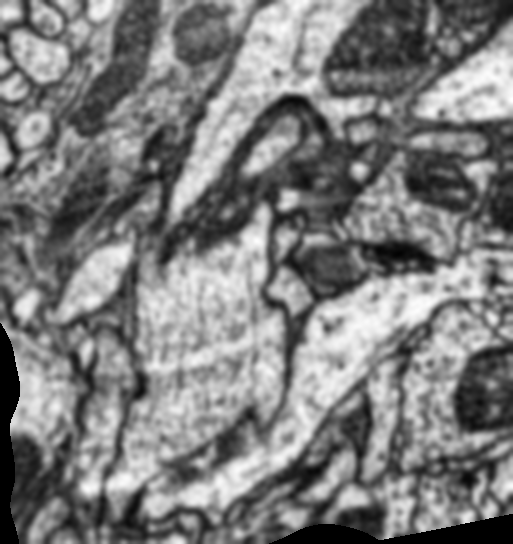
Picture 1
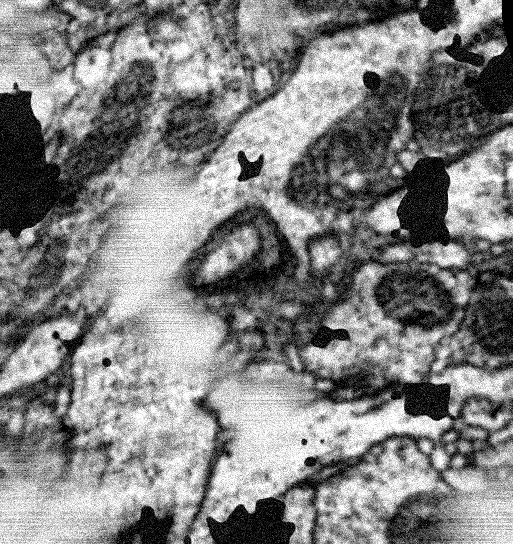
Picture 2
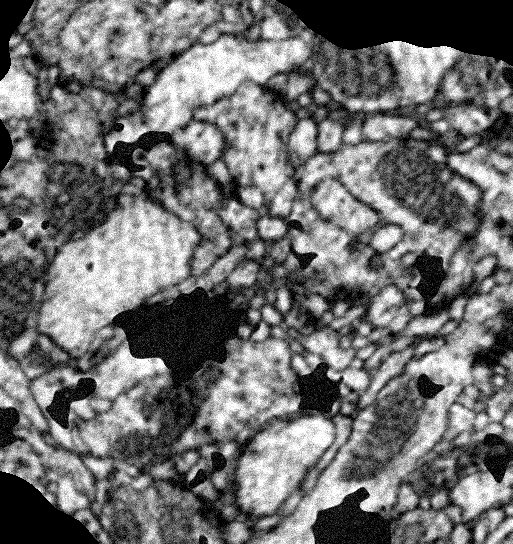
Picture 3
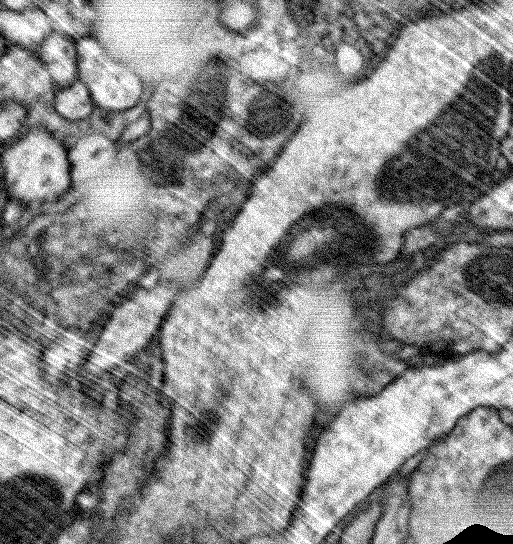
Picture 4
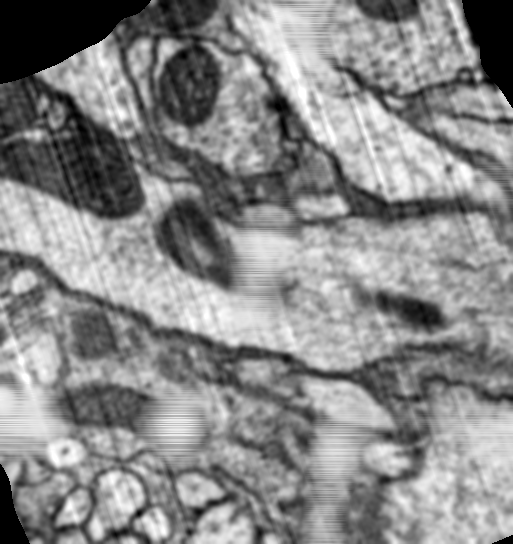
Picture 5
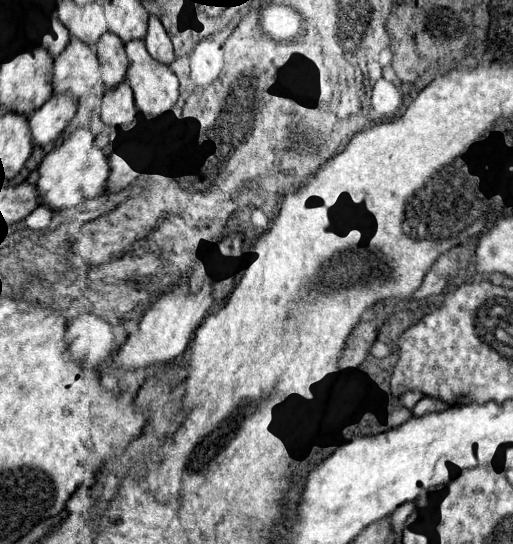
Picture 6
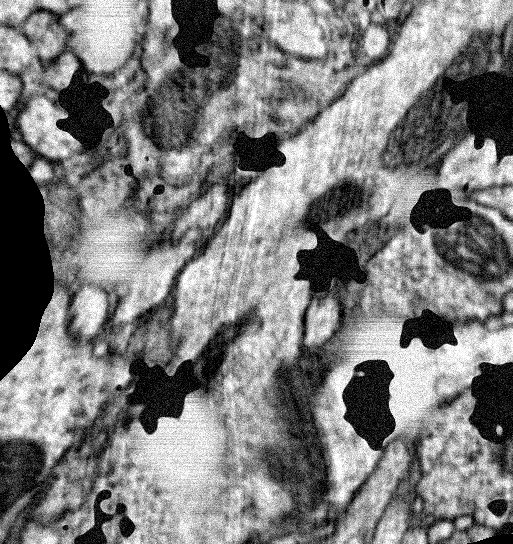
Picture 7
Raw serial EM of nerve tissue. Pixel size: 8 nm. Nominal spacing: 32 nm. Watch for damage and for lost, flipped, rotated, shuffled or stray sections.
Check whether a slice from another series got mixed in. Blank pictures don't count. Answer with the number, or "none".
3

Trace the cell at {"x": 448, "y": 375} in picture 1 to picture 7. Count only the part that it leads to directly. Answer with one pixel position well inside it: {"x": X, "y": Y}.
{"x": 468, "y": 443}

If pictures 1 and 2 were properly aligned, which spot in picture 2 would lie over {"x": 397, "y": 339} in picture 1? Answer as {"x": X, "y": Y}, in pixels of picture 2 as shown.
{"x": 321, "y": 464}

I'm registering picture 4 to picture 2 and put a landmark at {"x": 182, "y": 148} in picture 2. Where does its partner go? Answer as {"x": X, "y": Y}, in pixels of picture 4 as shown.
{"x": 262, "y": 136}

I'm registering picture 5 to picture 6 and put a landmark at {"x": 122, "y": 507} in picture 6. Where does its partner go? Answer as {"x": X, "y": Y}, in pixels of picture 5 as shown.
{"x": 509, "y": 363}

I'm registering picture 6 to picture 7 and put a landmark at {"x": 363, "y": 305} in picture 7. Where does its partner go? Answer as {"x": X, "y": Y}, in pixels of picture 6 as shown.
{"x": 393, "y": 381}

